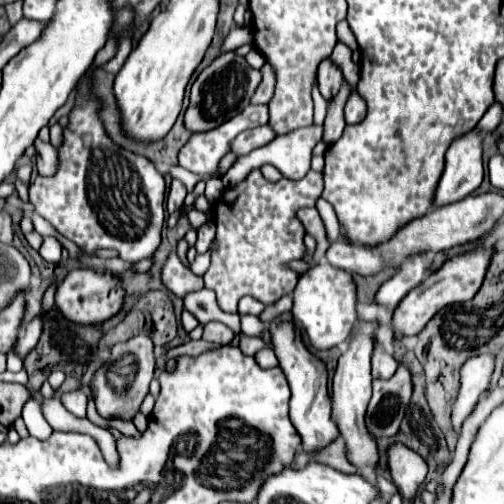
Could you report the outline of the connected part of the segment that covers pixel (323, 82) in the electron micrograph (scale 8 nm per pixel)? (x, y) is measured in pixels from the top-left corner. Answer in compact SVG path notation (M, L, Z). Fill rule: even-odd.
M323 60L319 64L319 90L327 102L339 92L341 82L343 82L341 70L335 64L331 64L329 60Z

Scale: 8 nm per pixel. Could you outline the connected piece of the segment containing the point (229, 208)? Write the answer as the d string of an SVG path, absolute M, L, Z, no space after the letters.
M253 170L241 184L227 188L223 196L215 204L215 224L217 224L217 252L211 256L211 266L203 274L205 288L213 290L217 294L217 304L223 312L237 312L237 302L243 296L253 296L261 300L263 304L273 304L279 298L293 292L297 286L299 274L289 268L289 262L301 260L303 254L307 254L307 248L303 244L305 228L297 218L297 210L303 206L315 206L317 198L323 192L323 174L309 170L305 178L301 180L289 180L281 178L279 182L269 182L263 178L261 170Z

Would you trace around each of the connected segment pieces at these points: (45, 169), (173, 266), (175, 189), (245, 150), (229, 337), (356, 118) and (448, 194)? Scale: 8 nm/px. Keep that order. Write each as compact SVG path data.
M41 138L35 140L35 152L37 152L37 170L43 176L51 176L53 170L57 170L57 150L55 146L41 142Z
M171 252L167 264L163 266L163 284L167 286L167 290L171 290L175 296L183 298L187 292L195 292L203 288L203 278L195 276L189 268L185 268L177 254Z
M173 180L171 182L171 188L169 188L169 194L167 194L167 210L169 212L175 212L177 208L181 208L185 196L187 196L185 186L179 180Z
M261 126L261 128L253 128L253 130L245 130L241 132L233 142L231 142L231 152L237 156L245 156L255 148L261 148L263 144L269 144L269 140L273 140L273 130L269 126Z
M209 322L209 324L205 324L205 332L203 332L203 340L205 342L227 346L227 344L233 342L233 338L235 338L235 332L229 330L225 324L221 324L221 322Z
M355 90L349 96L347 106L345 106L345 120L347 120L347 124L361 122L361 118L365 118L365 112L367 112L367 104L365 104L365 100L361 100L361 94Z
M473 128L449 144L445 154L445 172L441 176L433 206L445 206L463 200L483 182L481 138L483 134Z

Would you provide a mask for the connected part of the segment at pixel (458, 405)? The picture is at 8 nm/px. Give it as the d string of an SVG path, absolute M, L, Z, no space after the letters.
M489 354L471 358L461 368L461 390L453 404L453 426L457 430L461 430L463 420L475 408L481 392L489 388L491 374L493 374L493 356Z

